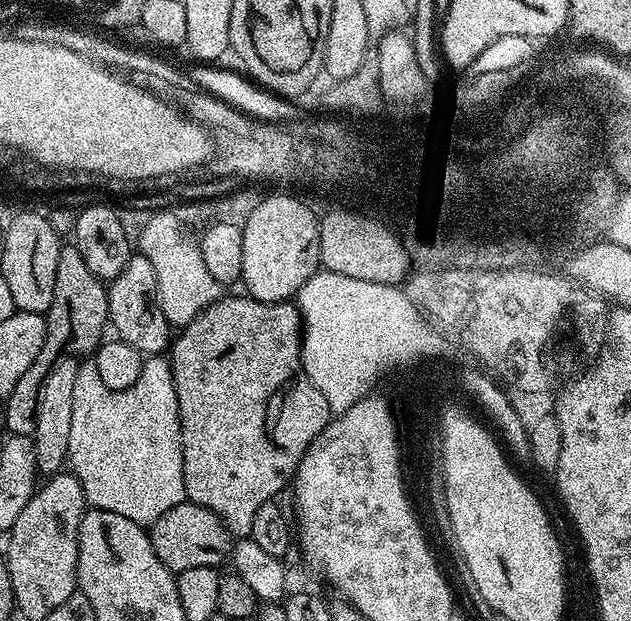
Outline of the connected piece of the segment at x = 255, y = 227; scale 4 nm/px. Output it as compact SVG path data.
M275 193L272 197L264 196L253 207L253 213L242 228L241 267L242 284L247 284L246 292L258 301L270 305L275 301L291 301L298 294L299 288L320 268L319 263L319 217L303 201L290 197L287 193Z

